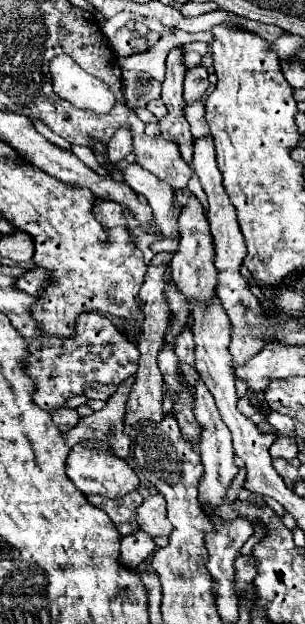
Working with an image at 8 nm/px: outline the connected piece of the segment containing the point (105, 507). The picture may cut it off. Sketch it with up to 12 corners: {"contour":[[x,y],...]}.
{"contour":[[139,492],[123,498],[87,496],[103,510],[121,536],[139,532],[135,510]]}

